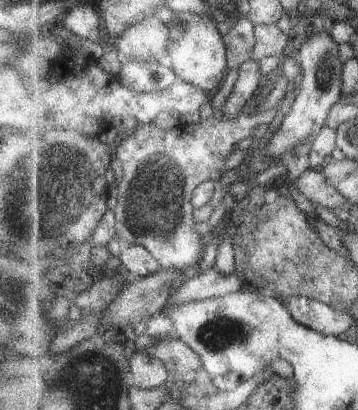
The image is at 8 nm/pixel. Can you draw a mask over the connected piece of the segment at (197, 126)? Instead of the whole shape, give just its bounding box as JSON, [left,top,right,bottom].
[113,104,281,277]

